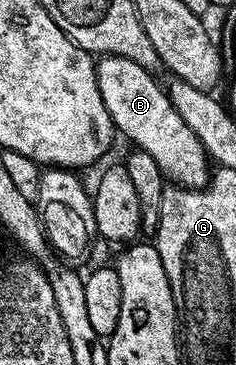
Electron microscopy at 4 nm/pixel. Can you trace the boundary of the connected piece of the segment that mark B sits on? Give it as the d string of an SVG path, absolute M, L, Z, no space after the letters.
M104 56L96 62L96 79L102 92L102 104L106 104L106 112L110 112L113 127L132 138L133 147L150 152L165 179L190 190L201 190L210 181L210 157L198 136L175 111L167 89L152 78L153 71L122 56Z

